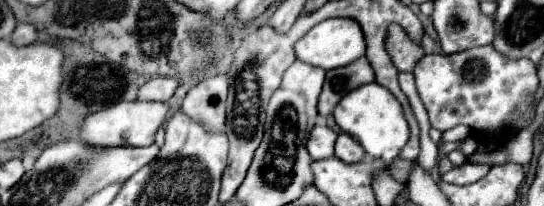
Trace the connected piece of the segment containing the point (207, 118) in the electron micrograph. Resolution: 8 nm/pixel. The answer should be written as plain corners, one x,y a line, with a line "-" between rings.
210,76
188,90
182,102
182,110
212,130
222,130
226,120
226,76

